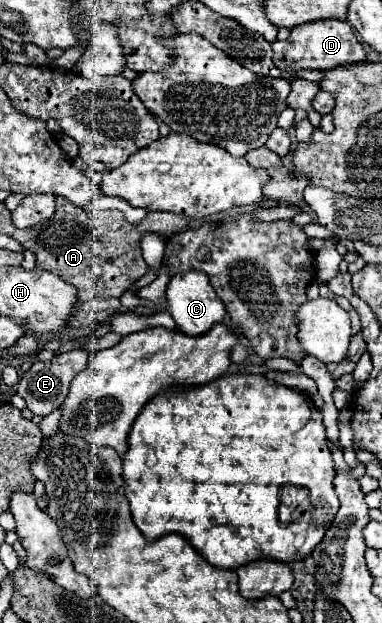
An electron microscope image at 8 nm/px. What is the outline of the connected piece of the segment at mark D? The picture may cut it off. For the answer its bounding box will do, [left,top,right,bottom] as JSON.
[272,22,366,74]

